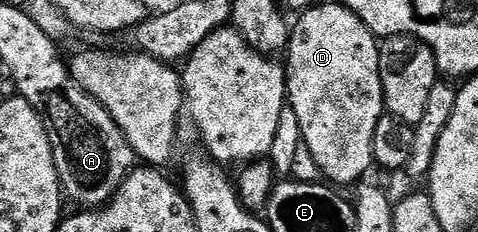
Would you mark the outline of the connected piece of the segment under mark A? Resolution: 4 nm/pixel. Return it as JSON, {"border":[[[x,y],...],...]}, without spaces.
{"border":[[[73,80],[68,82],[68,87],[64,91],[52,91],[52,95],[61,95],[60,99],[44,99],[42,114],[46,120],[50,145],[54,153],[54,165],[58,169],[60,186],[63,194],[68,195],[77,203],[80,209],[99,209],[105,203],[109,203],[118,189],[126,181],[128,172],[137,166],[138,160],[130,141],[118,129],[118,125],[110,113],[97,99],[91,99],[84,90],[81,89]]]}

